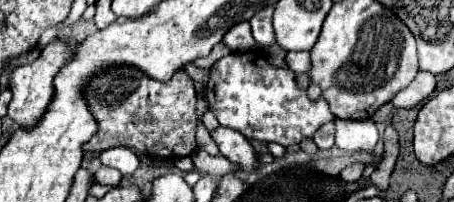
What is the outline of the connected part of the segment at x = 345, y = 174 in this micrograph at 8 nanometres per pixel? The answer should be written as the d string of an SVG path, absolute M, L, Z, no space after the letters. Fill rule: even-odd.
M352 163L352 165L348 165L340 171L340 179L348 181L348 183L354 183L362 177L362 171L364 171L364 163Z

